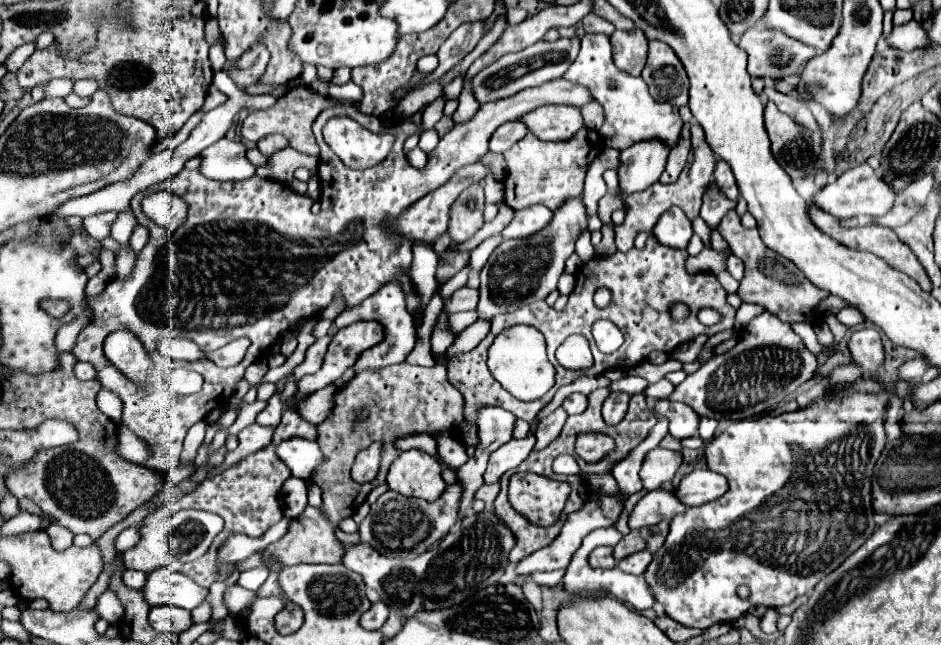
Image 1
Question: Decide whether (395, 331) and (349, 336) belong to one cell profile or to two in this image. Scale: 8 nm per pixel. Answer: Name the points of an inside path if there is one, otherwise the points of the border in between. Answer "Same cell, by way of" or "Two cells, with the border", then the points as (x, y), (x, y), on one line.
Two cells, with the border (336, 328), (371, 320), (380, 322), (381, 326), (384, 326), (384, 340), (375, 347), (361, 353), (353, 367)

